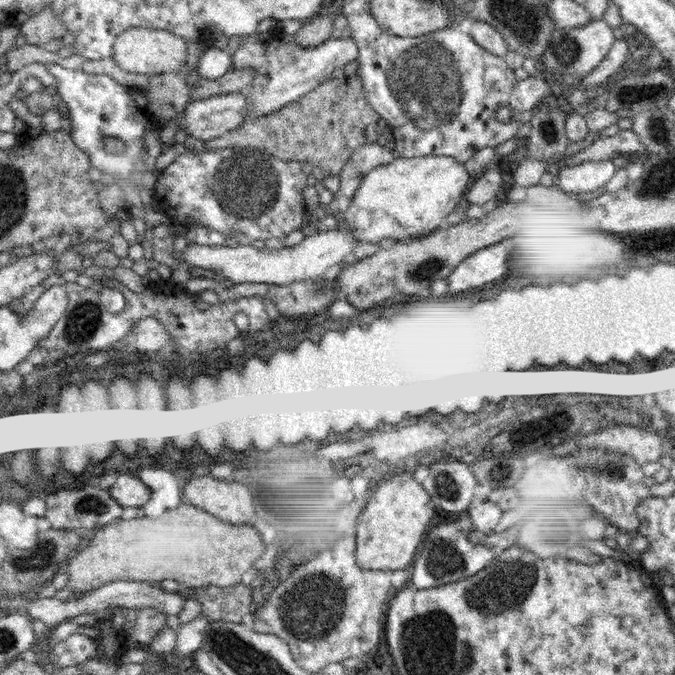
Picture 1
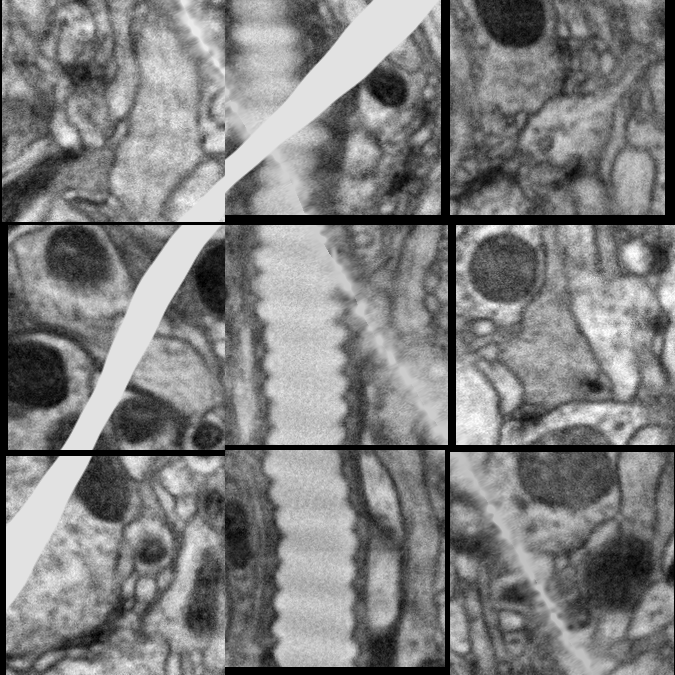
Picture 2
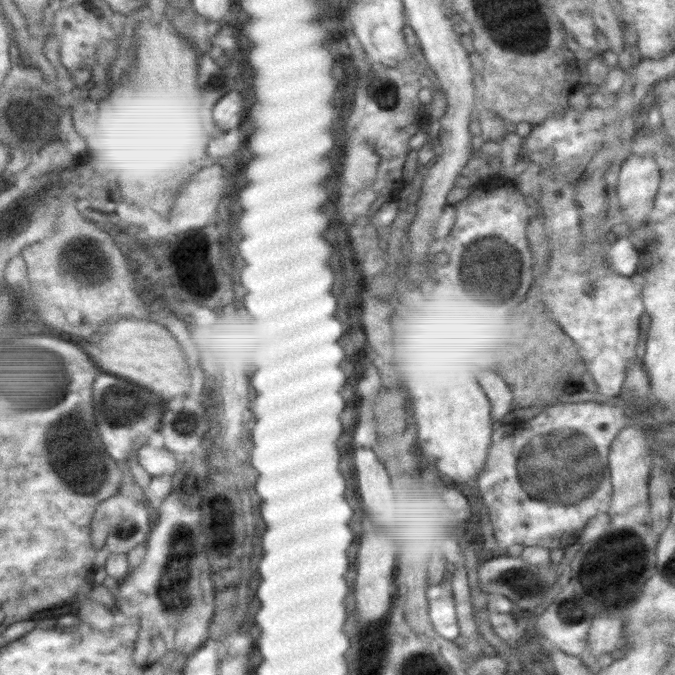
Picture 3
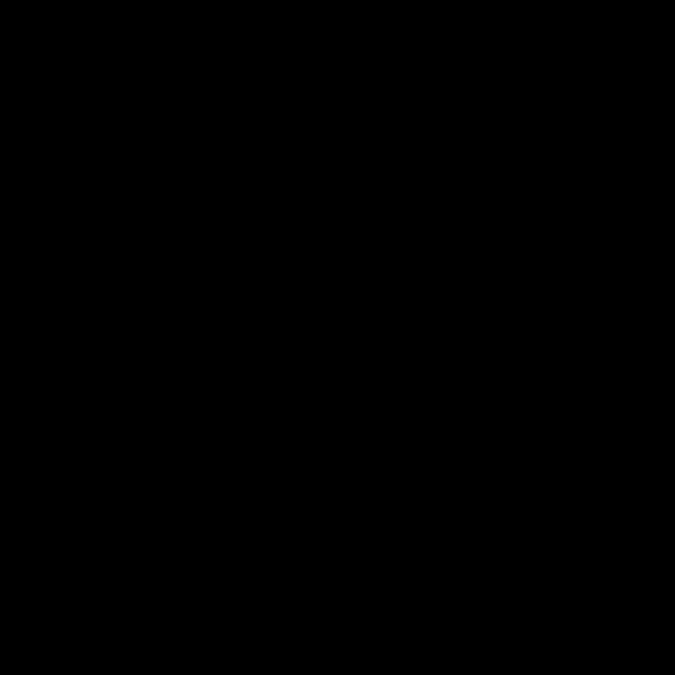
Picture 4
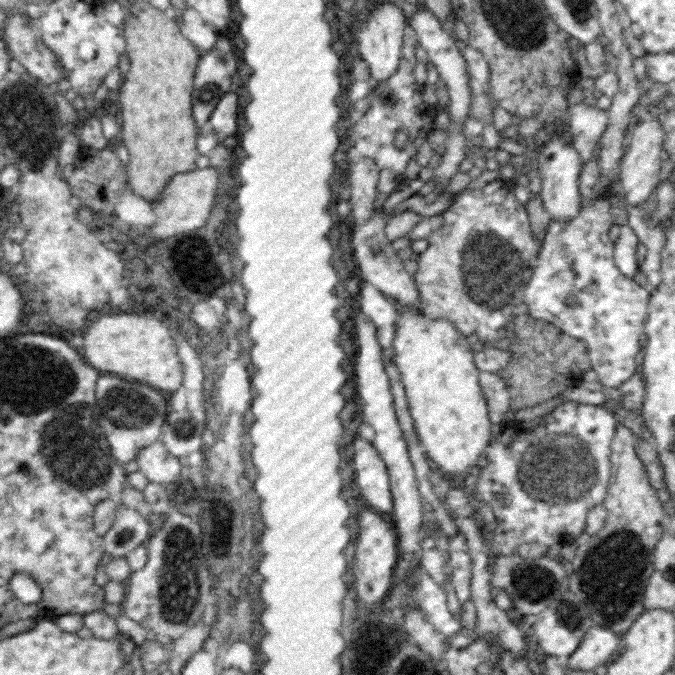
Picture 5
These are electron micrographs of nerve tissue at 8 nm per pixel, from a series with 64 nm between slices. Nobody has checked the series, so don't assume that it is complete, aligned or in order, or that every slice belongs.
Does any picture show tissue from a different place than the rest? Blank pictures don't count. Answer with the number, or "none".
none

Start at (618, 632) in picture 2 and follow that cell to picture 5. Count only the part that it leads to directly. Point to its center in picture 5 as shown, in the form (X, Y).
(595, 648)

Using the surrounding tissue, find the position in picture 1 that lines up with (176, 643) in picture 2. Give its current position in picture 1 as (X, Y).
(644, 489)

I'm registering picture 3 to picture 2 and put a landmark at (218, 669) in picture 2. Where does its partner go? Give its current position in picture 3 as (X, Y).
(190, 643)

